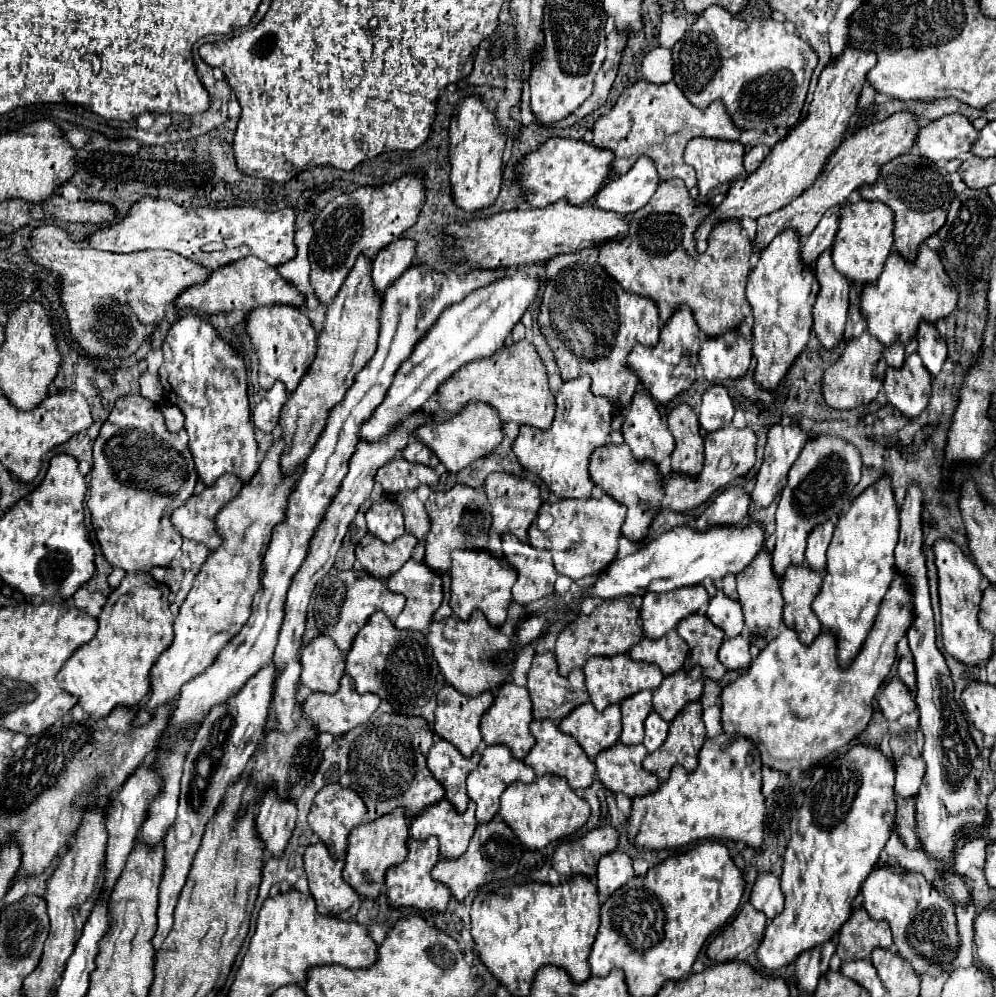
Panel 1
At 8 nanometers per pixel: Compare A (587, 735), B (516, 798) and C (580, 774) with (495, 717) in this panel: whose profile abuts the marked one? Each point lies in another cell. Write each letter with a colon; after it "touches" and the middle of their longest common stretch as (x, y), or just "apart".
A: apart
B: apart
C: touches (533, 738)

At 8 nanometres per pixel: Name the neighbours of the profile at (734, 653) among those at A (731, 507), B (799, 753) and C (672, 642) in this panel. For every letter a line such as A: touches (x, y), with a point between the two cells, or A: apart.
A: apart
B: touches (747, 667)
C: apart

